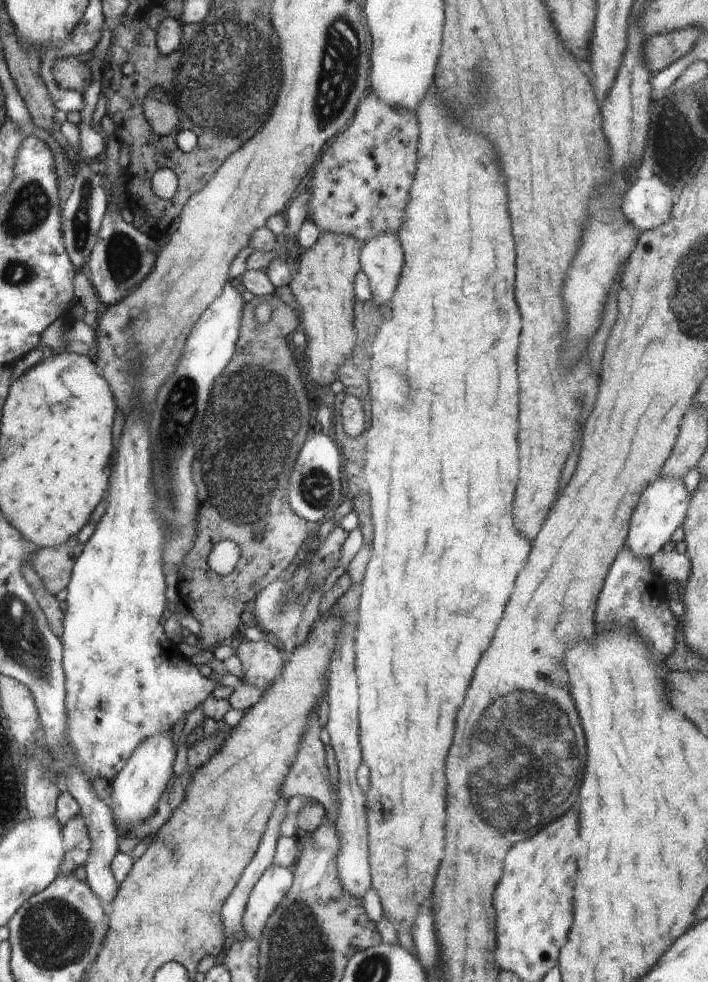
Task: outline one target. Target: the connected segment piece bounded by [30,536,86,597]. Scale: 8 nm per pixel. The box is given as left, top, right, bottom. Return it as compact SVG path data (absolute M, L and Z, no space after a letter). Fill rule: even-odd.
M69 539L60 546L38 547L30 560L34 572L40 576L44 588L56 597L58 592L66 589L75 568L76 559L83 552L85 544L76 539Z

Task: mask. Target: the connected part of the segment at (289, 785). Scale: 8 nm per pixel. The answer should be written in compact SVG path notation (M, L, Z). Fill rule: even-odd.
M312 712L312 716L308 718L308 726L306 732L300 740L300 748L296 754L296 760L292 764L292 768L288 770L286 778L282 783L280 795L284 800L288 800L291 796L303 796L318 801L327 812L327 816L332 820L338 814L338 795L334 792L330 778L328 778L328 768L326 768L326 752L324 751L325 745L320 739L320 732L322 728L318 722L318 715Z

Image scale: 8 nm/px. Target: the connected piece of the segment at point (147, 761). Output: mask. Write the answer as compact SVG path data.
M158 734L151 739L144 740L136 748L127 766L120 771L112 780L112 793L109 807L114 817L113 823L120 838L133 836L135 828L140 824L146 824L148 819L156 812L156 805L162 796L168 782L172 780L174 759L176 758L176 746L172 741L171 734Z

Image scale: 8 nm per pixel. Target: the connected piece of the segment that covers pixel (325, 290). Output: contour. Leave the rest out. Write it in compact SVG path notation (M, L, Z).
M321 232L312 248L299 252L298 272L293 274L289 282L300 327L306 336L305 353L310 364L307 380L310 380L313 388L326 392L331 391L330 386L338 376L340 364L344 364L357 343L353 288L355 276L361 270L360 251L361 244L352 236Z

